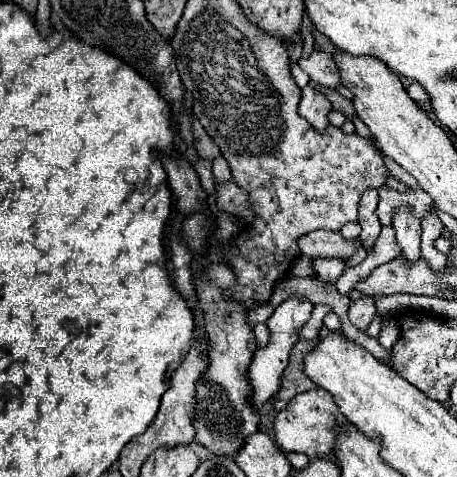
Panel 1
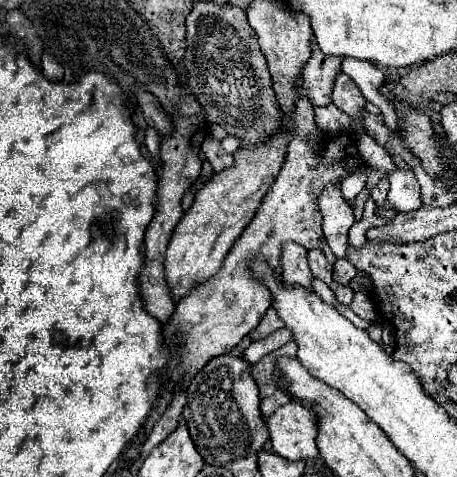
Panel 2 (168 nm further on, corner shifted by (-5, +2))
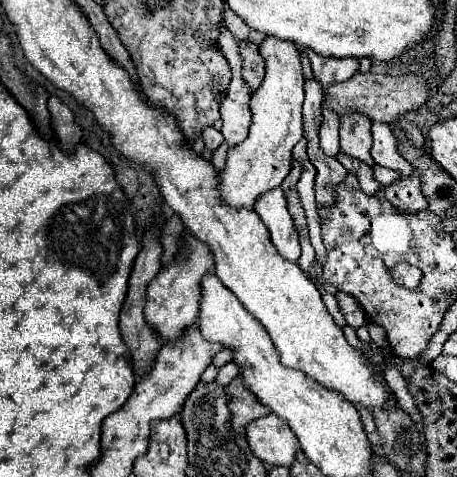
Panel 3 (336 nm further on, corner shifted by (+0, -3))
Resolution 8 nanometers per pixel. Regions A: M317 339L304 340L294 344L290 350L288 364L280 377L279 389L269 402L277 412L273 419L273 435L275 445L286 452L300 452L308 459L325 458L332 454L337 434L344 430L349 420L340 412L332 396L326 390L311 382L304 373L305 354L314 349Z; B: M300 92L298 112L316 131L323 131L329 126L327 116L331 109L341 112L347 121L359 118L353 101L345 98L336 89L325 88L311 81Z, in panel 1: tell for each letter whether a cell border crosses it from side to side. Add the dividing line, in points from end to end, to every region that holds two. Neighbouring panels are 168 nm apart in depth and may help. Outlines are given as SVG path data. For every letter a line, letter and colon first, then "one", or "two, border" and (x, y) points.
A: two, border (317, 387), (298, 393), (277, 412)
B: two, border (309, 84), (325, 96), (332, 108)

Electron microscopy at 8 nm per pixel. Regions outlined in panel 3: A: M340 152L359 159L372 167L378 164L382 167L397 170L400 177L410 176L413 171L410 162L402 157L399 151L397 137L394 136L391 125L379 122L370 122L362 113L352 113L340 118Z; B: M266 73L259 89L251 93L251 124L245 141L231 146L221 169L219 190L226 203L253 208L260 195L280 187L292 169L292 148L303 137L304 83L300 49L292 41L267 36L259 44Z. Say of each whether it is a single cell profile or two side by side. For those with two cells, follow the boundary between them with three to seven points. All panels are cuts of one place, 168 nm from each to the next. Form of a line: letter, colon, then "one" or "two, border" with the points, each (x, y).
A: two, border (372, 122), (370, 126), (370, 153), (375, 162)
B: one

